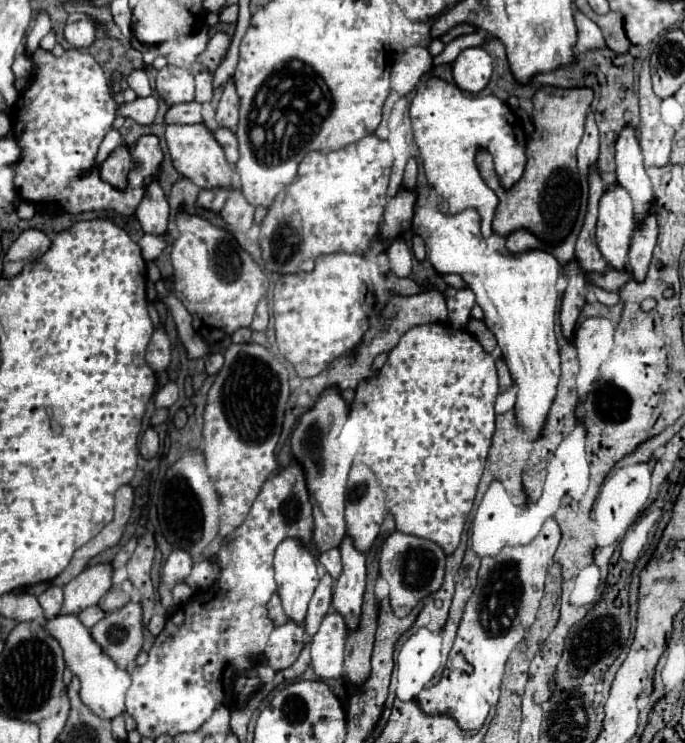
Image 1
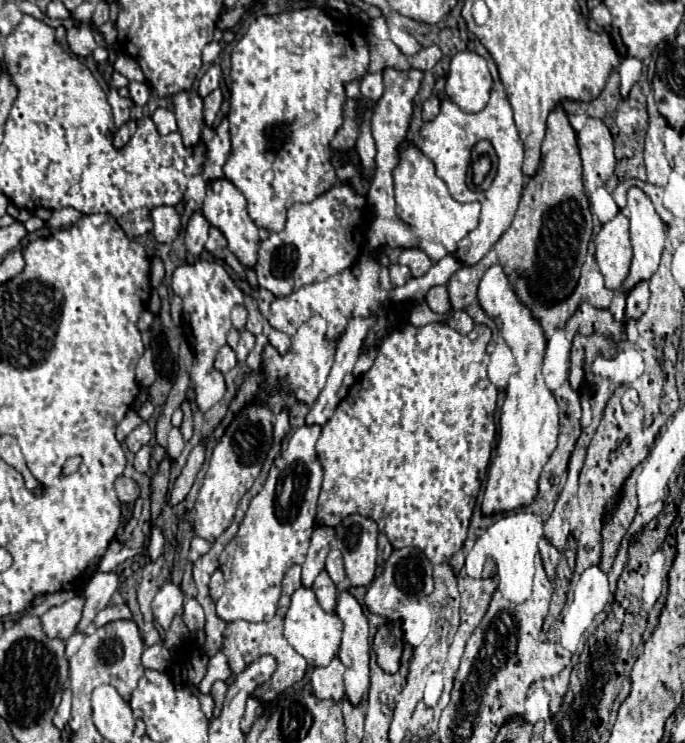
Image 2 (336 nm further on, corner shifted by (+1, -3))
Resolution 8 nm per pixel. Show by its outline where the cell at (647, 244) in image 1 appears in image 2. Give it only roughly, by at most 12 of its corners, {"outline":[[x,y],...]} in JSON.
{"outline":[[648,282],[628,292],[624,324],[638,320],[648,308]]}

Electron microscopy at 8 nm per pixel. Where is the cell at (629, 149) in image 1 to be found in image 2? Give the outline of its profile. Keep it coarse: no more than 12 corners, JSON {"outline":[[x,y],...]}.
{"outline":[[640,188],[628,190],[634,248],[630,292],[650,280],[664,248],[664,222]]}

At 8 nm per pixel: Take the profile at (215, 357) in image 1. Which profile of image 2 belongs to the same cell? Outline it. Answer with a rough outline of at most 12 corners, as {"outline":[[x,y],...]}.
{"outline":[[228,344],[220,348],[214,366],[224,374],[236,366]]}

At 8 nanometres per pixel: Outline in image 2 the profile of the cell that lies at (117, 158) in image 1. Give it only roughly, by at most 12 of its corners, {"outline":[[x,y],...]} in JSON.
{"outline":[[127,124],[120,126],[113,135],[116,148],[122,148],[131,138]]}

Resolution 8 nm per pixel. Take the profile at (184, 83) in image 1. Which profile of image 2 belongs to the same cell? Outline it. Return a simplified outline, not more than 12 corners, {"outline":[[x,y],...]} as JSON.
{"outline":[[192,92],[174,96],[178,132],[186,148],[202,140],[202,98]]}

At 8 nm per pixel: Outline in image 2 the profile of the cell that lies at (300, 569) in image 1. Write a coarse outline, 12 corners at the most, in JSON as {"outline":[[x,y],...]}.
{"outline":[[310,588],[292,594],[284,636],[312,666],[338,656],[342,624]]}

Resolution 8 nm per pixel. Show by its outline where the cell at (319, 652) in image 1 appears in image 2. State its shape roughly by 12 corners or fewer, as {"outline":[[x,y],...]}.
{"outline":[[334,658],[314,668],[310,684],[320,700],[344,698],[344,666]]}

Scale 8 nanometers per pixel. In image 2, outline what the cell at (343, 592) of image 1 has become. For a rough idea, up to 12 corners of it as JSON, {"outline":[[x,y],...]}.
{"outline":[[350,592],[338,598],[344,622],[340,662],[350,704],[368,690],[370,632]]}

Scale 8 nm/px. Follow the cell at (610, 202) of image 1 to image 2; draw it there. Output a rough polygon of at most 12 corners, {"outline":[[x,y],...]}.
{"outline":[[624,212],[600,228],[596,264],[620,290],[632,260]]}

